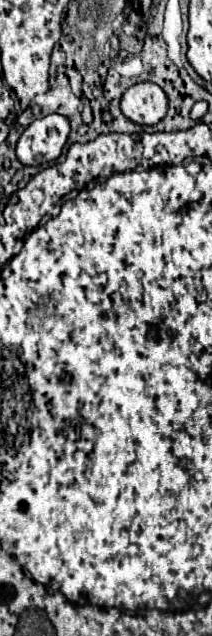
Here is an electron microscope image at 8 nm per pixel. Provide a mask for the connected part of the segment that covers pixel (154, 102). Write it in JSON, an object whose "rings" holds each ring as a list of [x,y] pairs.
{"rings":[[[135,84],[125,90],[121,98],[121,112],[135,124],[155,126],[167,114],[167,96],[157,84]]]}

